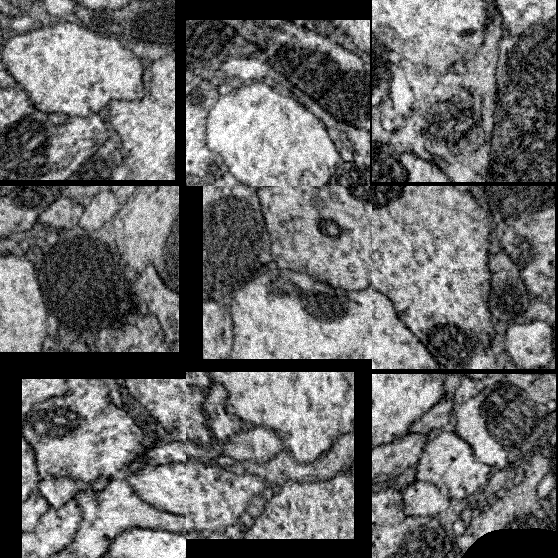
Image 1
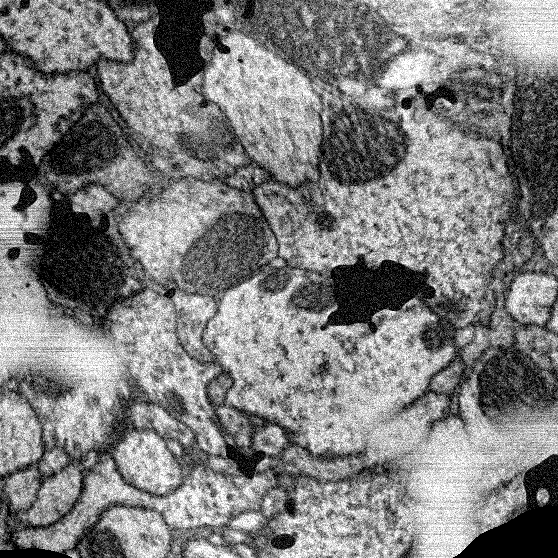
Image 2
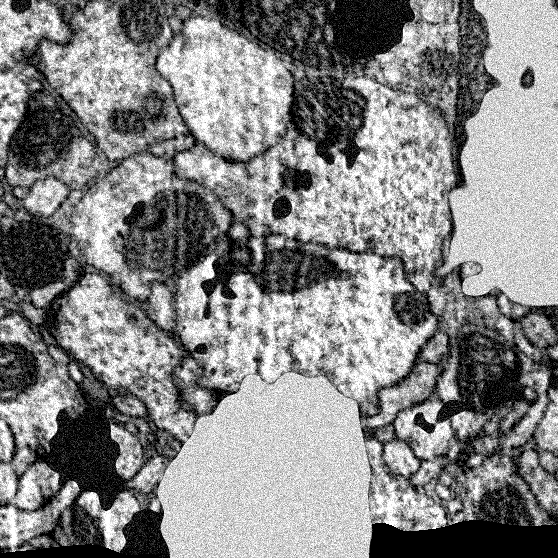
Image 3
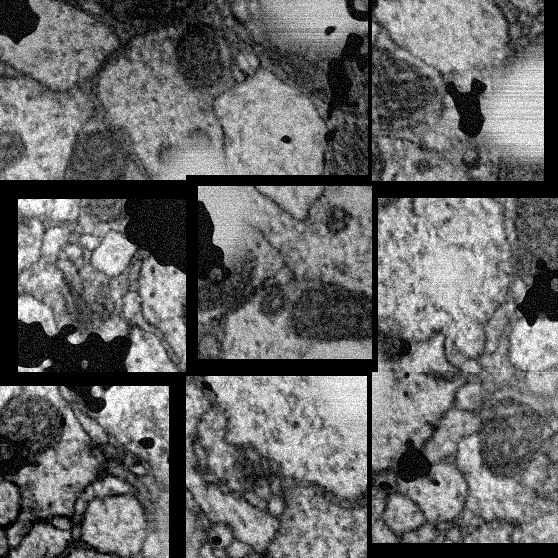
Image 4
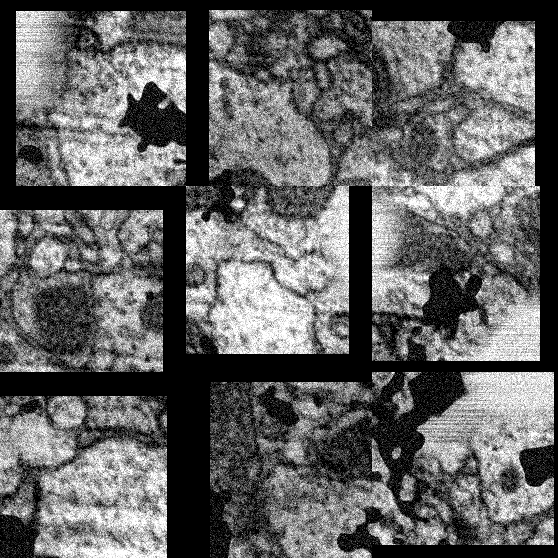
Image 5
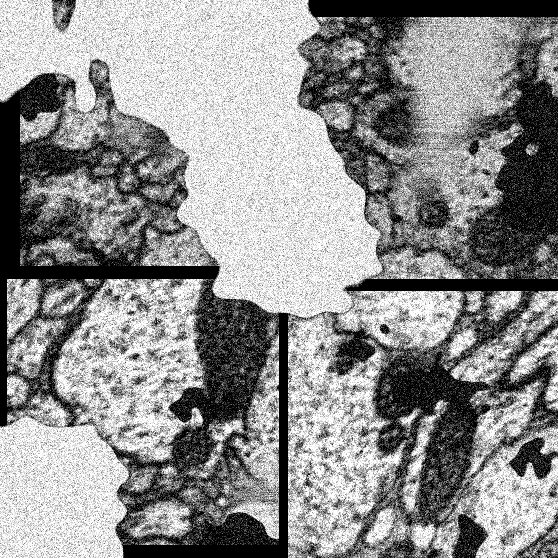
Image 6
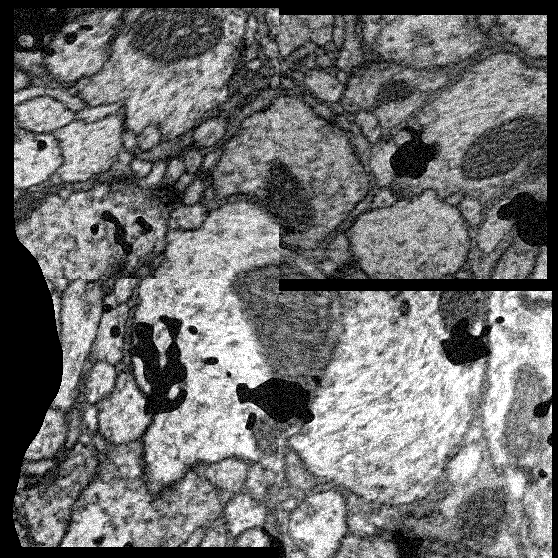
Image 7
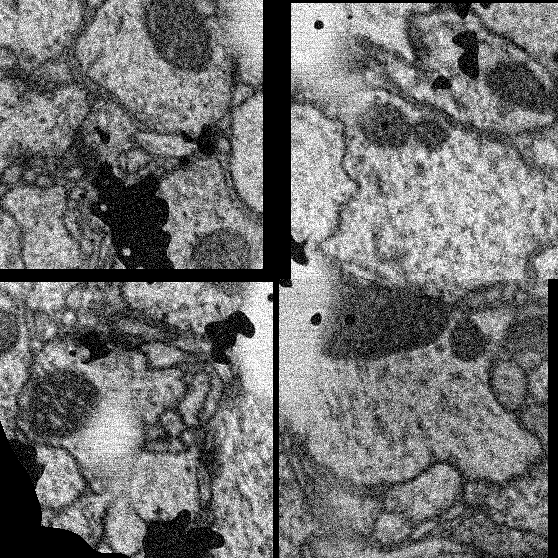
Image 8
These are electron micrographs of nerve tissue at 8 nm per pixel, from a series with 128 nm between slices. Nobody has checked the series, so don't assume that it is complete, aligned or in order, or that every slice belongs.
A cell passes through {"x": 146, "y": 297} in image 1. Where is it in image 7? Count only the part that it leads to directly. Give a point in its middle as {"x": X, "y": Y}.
{"x": 192, "y": 161}

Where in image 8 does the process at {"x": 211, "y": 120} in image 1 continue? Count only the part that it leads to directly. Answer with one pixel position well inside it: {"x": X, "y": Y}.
{"x": 303, "y": 183}

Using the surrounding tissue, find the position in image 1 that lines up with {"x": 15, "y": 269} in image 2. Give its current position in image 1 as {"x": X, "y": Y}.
{"x": 24, "y": 294}

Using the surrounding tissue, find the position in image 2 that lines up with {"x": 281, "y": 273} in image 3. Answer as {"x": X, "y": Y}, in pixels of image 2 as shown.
{"x": 310, "y": 299}

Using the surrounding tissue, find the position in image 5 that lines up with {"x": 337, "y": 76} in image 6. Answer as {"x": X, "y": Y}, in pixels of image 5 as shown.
{"x": 89, "y": 248}

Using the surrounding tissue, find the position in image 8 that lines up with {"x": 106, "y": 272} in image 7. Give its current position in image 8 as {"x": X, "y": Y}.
{"x": 284, "y": 503}

